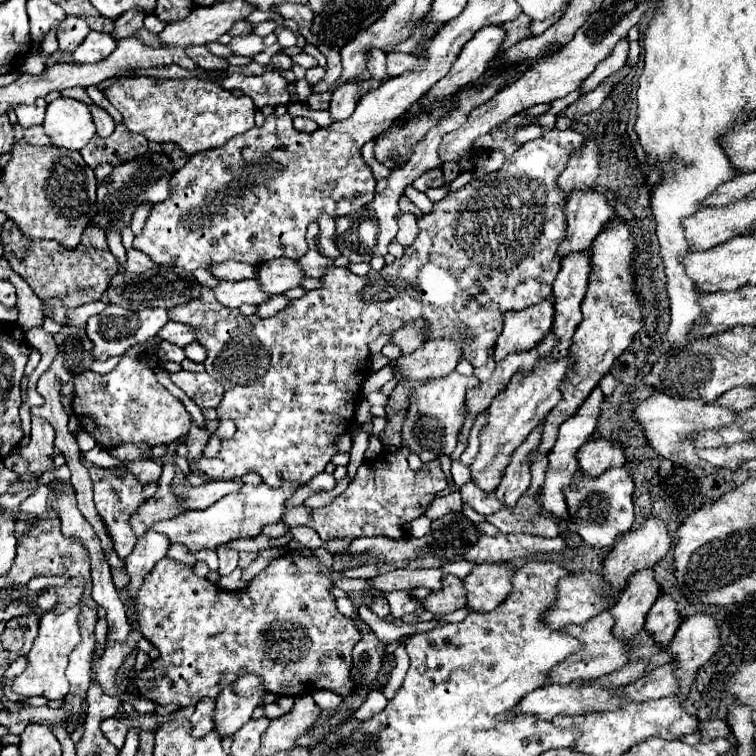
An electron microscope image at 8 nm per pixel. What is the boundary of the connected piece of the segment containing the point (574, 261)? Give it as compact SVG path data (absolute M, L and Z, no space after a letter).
M588 251L584 253L576 253L576 255L568 255L566 259L562 259L562 269L556 277L556 281L552 283L552 301L554 301L554 323L552 323L552 333L556 335L556 347L552 349L552 357L554 359L562 359L568 351L568 347L572 345L572 335L578 327L578 323L582 321L582 311L580 311L580 303L586 295L588 289L588 261L590 255Z

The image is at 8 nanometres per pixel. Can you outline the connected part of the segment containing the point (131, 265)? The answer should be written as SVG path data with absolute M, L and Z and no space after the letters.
M130 249L126 251L126 263L124 263L124 269L130 271L130 273L140 273L140 271L148 271L154 267L154 261L148 259L146 253L138 251L138 249Z

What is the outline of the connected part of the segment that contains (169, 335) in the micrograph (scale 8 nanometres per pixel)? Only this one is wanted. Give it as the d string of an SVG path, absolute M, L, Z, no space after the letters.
M168 321L160 331L158 331L158 337L162 341L168 341L176 347L186 347L188 343L194 341L196 335L192 335L192 331L188 331L188 327L184 327L182 323L176 323L176 321Z

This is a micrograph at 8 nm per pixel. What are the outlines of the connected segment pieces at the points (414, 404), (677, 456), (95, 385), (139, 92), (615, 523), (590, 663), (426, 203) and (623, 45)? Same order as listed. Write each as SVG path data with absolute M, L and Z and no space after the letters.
M458 371L448 373L440 379L428 379L426 383L412 389L408 395L408 411L402 425L402 447L418 453L424 463L438 459L442 453L450 455L456 449L460 427L464 425L464 397L466 391L478 387L480 379L476 375L460 375Z
M652 393L648 399L644 399L632 413L632 419L640 425L644 437L648 439L650 447L664 459L670 459L672 463L680 465L698 465L706 471L716 471L712 465L704 463L696 455L696 447L692 445L692 439L696 437L696 431L702 429L720 429L728 423L738 419L738 413L730 409L722 409L716 405L708 405L704 401L694 399L674 399L664 393Z
M130 349L106 375L84 371L74 377L74 413L80 427L84 427L102 447L120 443L148 443L150 447L168 445L190 431L192 419L184 405L156 381L154 371L138 361L138 355L138 349Z
M144 75L120 79L112 86L104 89L105 96L111 104L122 114L126 127L134 132L144 135L156 143L174 143L186 155L202 153L214 147L224 145L228 139L246 133L254 127L254 103L250 97L236 97L232 91L226 91L218 83L202 81L202 79L152 79Z
M624 467L608 469L596 479L586 479L580 471L576 473L572 487L564 489L564 497L568 503L570 523L576 527L584 543L590 543L592 547L608 547L618 537L630 531L634 523L632 493L634 493L634 481Z
M602 611L600 615L596 615L594 619L590 619L588 623L584 625L568 625L568 627L562 627L560 631L566 633L566 635L572 635L576 639L580 639L584 643L582 651L578 651L576 655L570 655L568 659L564 659L562 663L554 665L550 669L550 675L546 679L544 685L552 685L552 683L572 683L576 679L596 679L596 677L602 677L606 673L612 673L620 667L624 667L624 663L628 661L628 653L626 653L626 641L624 639L618 639L614 637L612 633L612 625L614 625L614 619L608 615L608 611Z
M408 185L406 187L406 197L420 209L420 211L424 211L424 213L428 213L430 209L432 209L432 201L424 195L424 193L420 193L420 191L416 191L412 185Z
M622 37L622 39L616 43L612 55L610 55L608 59L604 59L604 63L600 63L600 67L596 67L596 71L582 83L584 93L596 89L606 77L610 77L614 71L622 69L624 63L626 63L626 59L628 59L628 39Z

